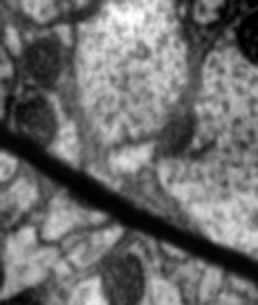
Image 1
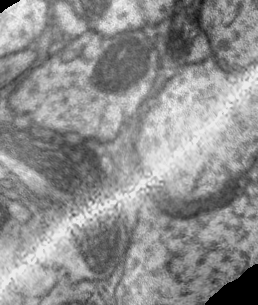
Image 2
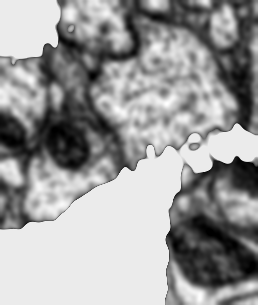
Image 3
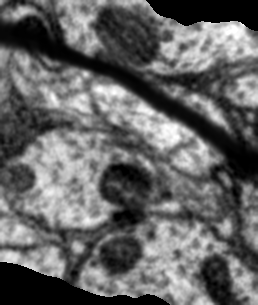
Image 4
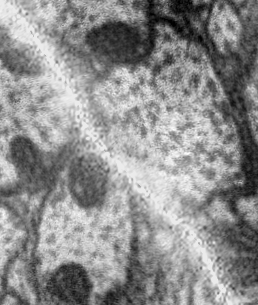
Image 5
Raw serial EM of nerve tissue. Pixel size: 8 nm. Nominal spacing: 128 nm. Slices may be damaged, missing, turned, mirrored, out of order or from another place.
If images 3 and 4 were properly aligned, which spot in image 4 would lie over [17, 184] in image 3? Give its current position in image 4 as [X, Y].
[75, 242]

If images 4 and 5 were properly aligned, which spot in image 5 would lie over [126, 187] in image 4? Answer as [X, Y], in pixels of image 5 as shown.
[82, 167]

